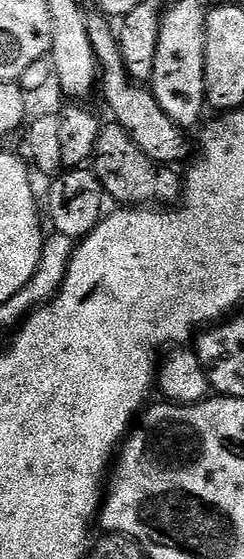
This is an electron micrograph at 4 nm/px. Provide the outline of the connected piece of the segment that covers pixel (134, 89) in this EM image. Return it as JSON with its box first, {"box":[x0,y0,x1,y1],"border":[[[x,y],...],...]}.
{"box":[87,16,186,164],"border":[[[105,16],[96,17],[87,17],[87,36],[91,36],[91,48],[99,67],[99,90],[101,88],[105,93],[105,102],[113,113],[112,121],[124,128],[127,136],[131,136],[137,147],[151,156],[151,160],[162,164],[177,164],[185,154],[186,131],[176,126],[171,116],[167,116],[167,112],[159,108],[152,90],[130,79],[123,64],[122,53],[119,52],[114,27],[109,27],[110,19]]]}

